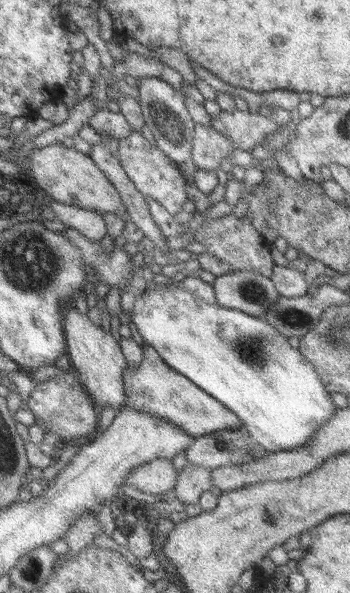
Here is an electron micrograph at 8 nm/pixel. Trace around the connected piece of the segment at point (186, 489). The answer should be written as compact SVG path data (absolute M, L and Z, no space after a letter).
M186 462L178 475L175 498L184 505L196 505L200 495L210 487L211 470Z

